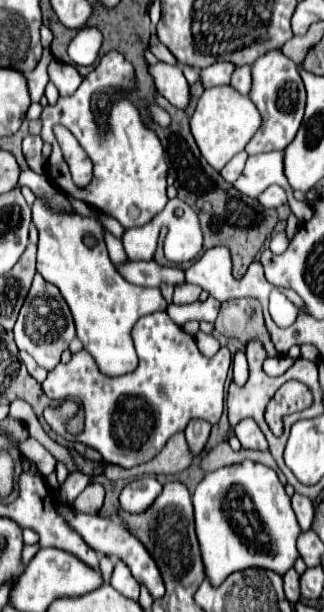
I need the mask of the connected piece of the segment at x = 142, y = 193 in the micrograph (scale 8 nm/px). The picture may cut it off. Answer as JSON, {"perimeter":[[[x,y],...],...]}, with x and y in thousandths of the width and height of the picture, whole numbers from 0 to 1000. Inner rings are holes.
{"perimeter":[[[343,82],[306,98],[293,114],[281,114],[269,121],[269,127],[250,134],[250,141],[238,144],[238,150],[225,157],[182,160],[182,167],[170,173],[139,173],[133,186],[127,186],[127,203],[133,203],[127,225],[139,232],[157,232],[157,239],[164,239],[164,248],[151,255],[151,268],[157,268],[151,291],[164,297],[176,297],[176,304],[188,310],[201,310],[207,317],[219,317],[225,324],[244,324],[244,327],[306,340],[312,346],[349,353],[386,373],[448,369],[478,350],[491,350],[509,340],[509,333],[515,333],[509,243],[491,232],[491,225],[460,209],[441,206],[429,180],[380,157],[349,163],[343,176],[330,180],[330,206],[324,206],[324,216],[312,219],[299,212],[299,199],[281,183],[281,160],[324,147],[398,144],[410,137],[410,131],[417,131],[417,121],[410,121],[404,101],[392,101],[386,92],[367,88],[361,82]],[[170,203],[207,206],[213,216],[244,229],[244,235],[281,258],[287,294],[275,297],[275,304],[262,304],[262,307],[231,304],[231,297],[213,284],[213,271],[194,261],[188,242],[164,219]]]}

